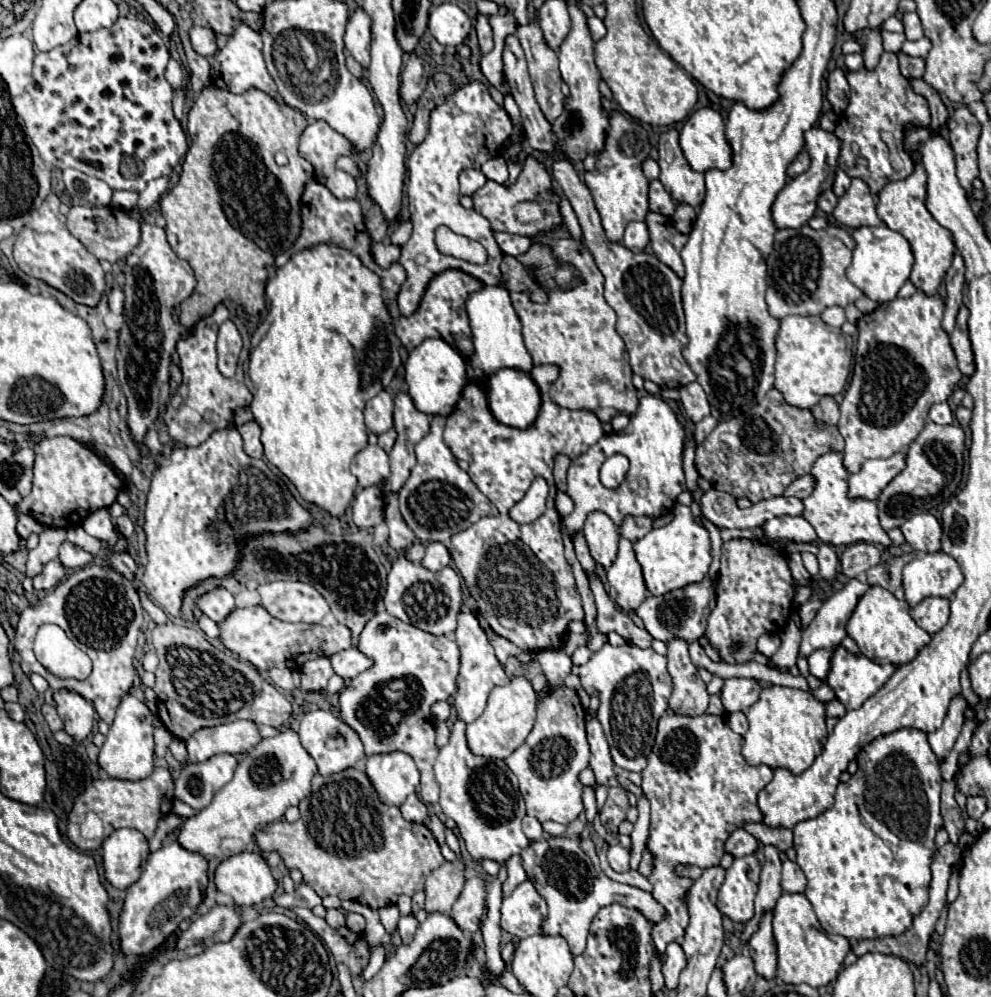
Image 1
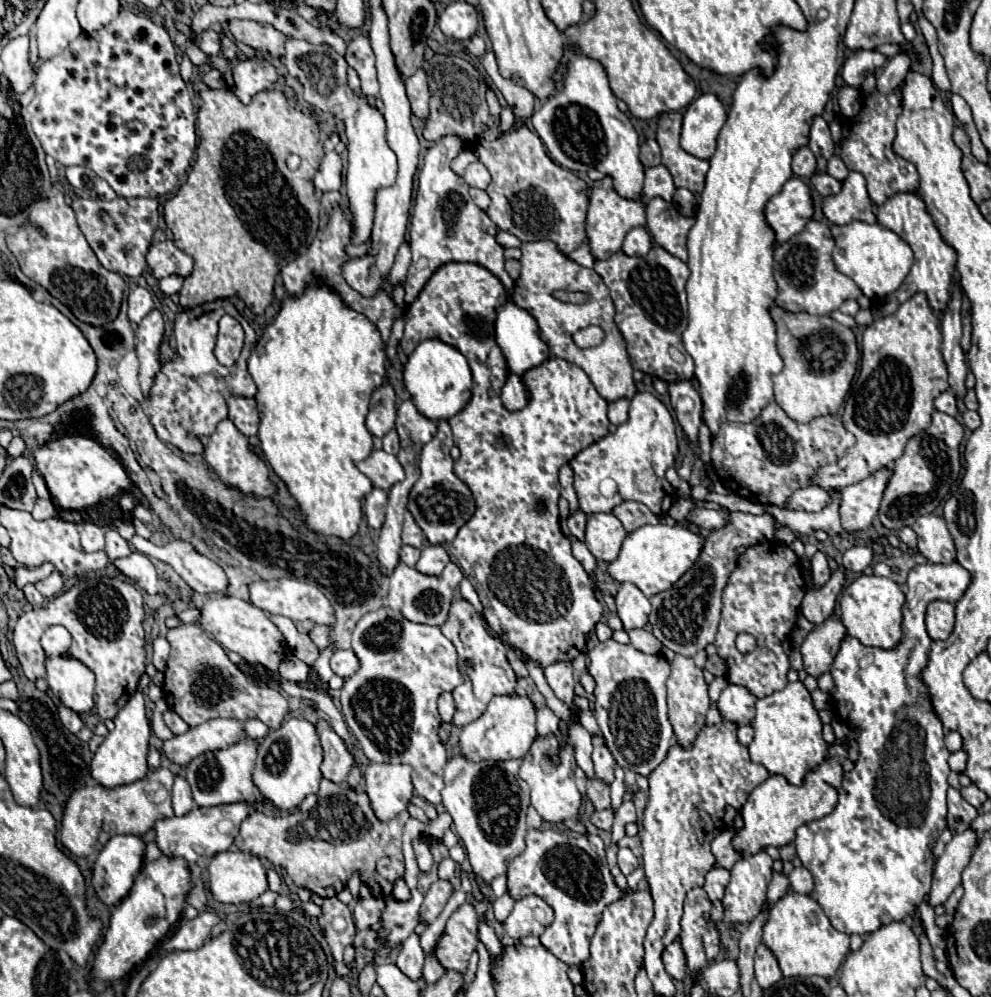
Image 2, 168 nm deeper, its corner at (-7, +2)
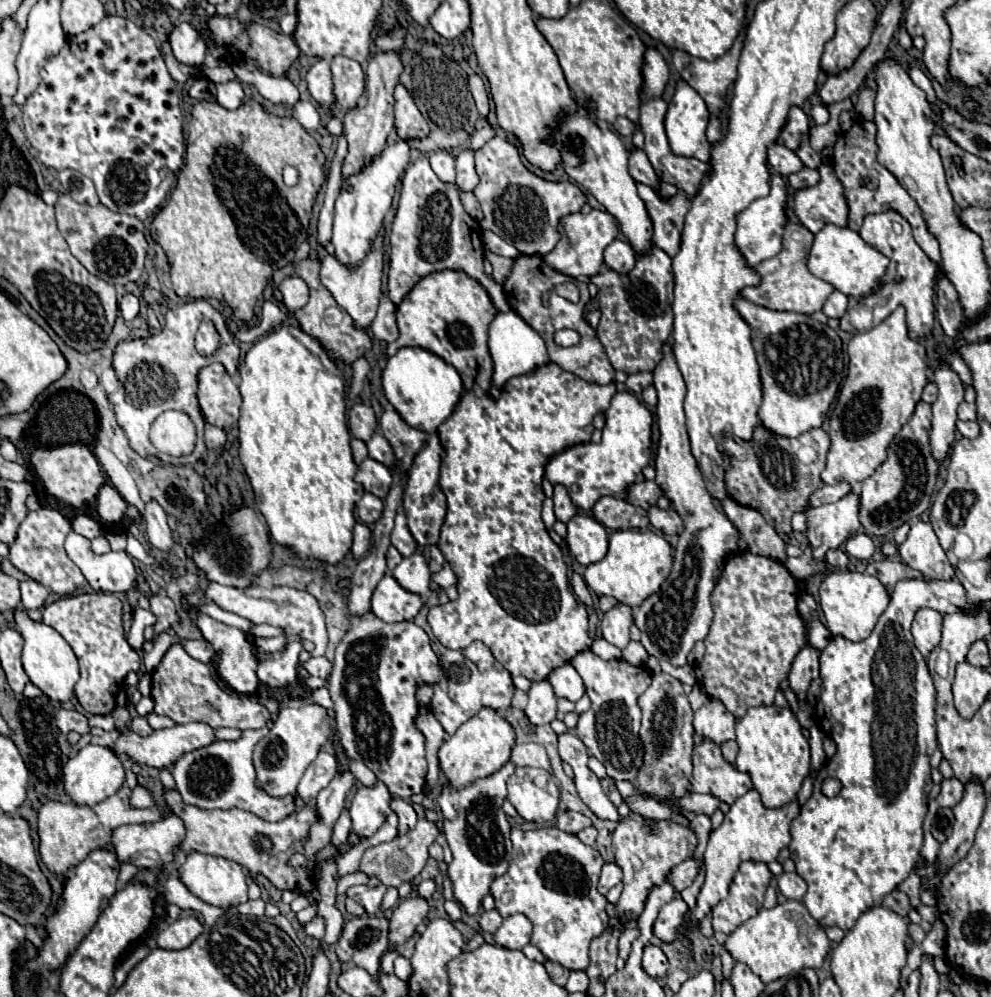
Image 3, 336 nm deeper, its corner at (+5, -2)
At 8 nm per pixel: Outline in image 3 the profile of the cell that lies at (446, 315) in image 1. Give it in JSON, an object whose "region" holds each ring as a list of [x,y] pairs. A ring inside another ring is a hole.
{"region":[[[446,269],[430,273],[420,279],[398,305],[396,321],[400,337],[388,345],[388,357],[402,347],[422,347],[454,365],[464,383],[464,395],[458,407],[438,427],[438,437],[446,451],[440,467],[440,487],[448,499],[448,515],[442,525],[438,549],[458,579],[458,599],[432,607],[428,623],[444,647],[464,649],[472,641],[482,641],[512,675],[538,681],[546,679],[550,671],[592,645],[586,607],[572,593],[562,549],[550,539],[540,515],[544,501],[544,467],[554,453],[590,441],[594,431],[592,417],[608,409],[616,385],[592,385],[560,369],[556,363],[546,363],[532,373],[512,377],[502,387],[502,397],[494,401],[488,393],[494,365],[486,345],[488,325],[494,315],[496,307],[486,289],[464,271]]]}

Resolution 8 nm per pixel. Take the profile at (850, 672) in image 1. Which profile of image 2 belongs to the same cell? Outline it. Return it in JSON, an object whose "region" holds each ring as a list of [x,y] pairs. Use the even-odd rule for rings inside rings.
{"region":[[[926,563],[926,565],[916,565],[910,571],[906,585],[908,585],[908,591],[906,591],[906,603],[904,603],[904,609],[902,609],[902,639],[900,639],[900,645],[896,645],[894,649],[876,649],[876,647],[862,645],[856,637],[850,637],[850,635],[846,635],[842,645],[840,645],[840,651],[838,651],[838,655],[836,655],[836,659],[832,663],[832,669],[830,669],[830,675],[834,679],[834,689],[830,691],[830,697],[834,701],[832,705],[834,705],[836,715],[840,719],[844,719],[848,725],[852,725],[852,729],[860,729],[858,739],[856,739],[860,755],[858,755],[858,761],[854,763],[854,769],[850,773],[846,773],[844,779],[842,779],[842,787],[838,789],[838,805],[834,807],[834,811],[824,815],[822,819],[804,823],[802,827],[796,829],[794,845],[796,845],[798,857],[800,857],[802,865],[810,873],[814,871],[814,891],[810,895],[816,897],[818,905],[824,909],[830,923],[838,931],[842,931],[846,935],[858,933],[858,935],[864,937],[864,935],[876,931],[880,925],[890,923],[890,921],[902,921],[906,915],[912,915],[918,909],[918,903],[928,893],[930,881],[932,881],[932,869],[934,869],[932,849],[934,849],[940,833],[946,829],[946,789],[948,789],[946,779],[948,779],[948,773],[950,773],[950,767],[948,767],[950,751],[944,747],[942,723],[936,717],[936,713],[932,713],[932,703],[928,701],[928,693],[924,689],[924,683],[920,681],[920,669],[924,669],[924,665],[928,663],[928,649],[930,649],[930,643],[932,643],[932,639],[928,637],[926,627],[924,627],[924,611],[926,611],[926,605],[930,601],[934,601],[934,599],[952,599],[952,603],[956,603],[964,595],[966,587],[970,585],[970,573],[958,563],[950,563],[950,565]]]}

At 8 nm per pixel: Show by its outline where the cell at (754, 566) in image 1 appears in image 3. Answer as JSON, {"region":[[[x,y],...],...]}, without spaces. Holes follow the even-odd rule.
{"region":[[[740,551],[728,559],[712,591],[714,621],[696,677],[706,693],[724,701],[736,719],[748,707],[774,703],[780,681],[788,675],[796,653],[806,645],[806,627],[796,611],[796,599],[798,583],[784,563],[750,551]]]}

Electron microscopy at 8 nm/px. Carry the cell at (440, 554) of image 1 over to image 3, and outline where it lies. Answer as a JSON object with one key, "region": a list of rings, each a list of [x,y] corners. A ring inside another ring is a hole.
{"region":[[[420,553],[404,557],[402,563],[394,569],[394,577],[400,581],[400,585],[404,585],[404,589],[420,593],[424,599],[430,595],[430,571],[426,559]]]}

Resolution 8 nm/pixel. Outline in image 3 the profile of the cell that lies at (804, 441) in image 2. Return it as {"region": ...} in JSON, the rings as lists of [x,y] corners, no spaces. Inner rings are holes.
{"region":[[[758,425],[750,441],[738,441],[750,455],[746,461],[732,461],[732,467],[724,475],[728,495],[746,507],[752,507],[774,525],[778,533],[792,533],[790,519],[796,511],[804,511],[808,493],[820,489],[822,469],[826,467],[826,455],[830,451],[830,433],[822,427],[810,429],[796,439],[782,437]]]}

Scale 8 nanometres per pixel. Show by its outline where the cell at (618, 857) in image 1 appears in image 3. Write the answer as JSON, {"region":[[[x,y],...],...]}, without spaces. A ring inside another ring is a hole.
{"region":[[[604,863],[602,875],[600,875],[600,883],[598,883],[598,891],[602,895],[606,895],[620,881],[622,881],[622,869],[616,863]]]}

